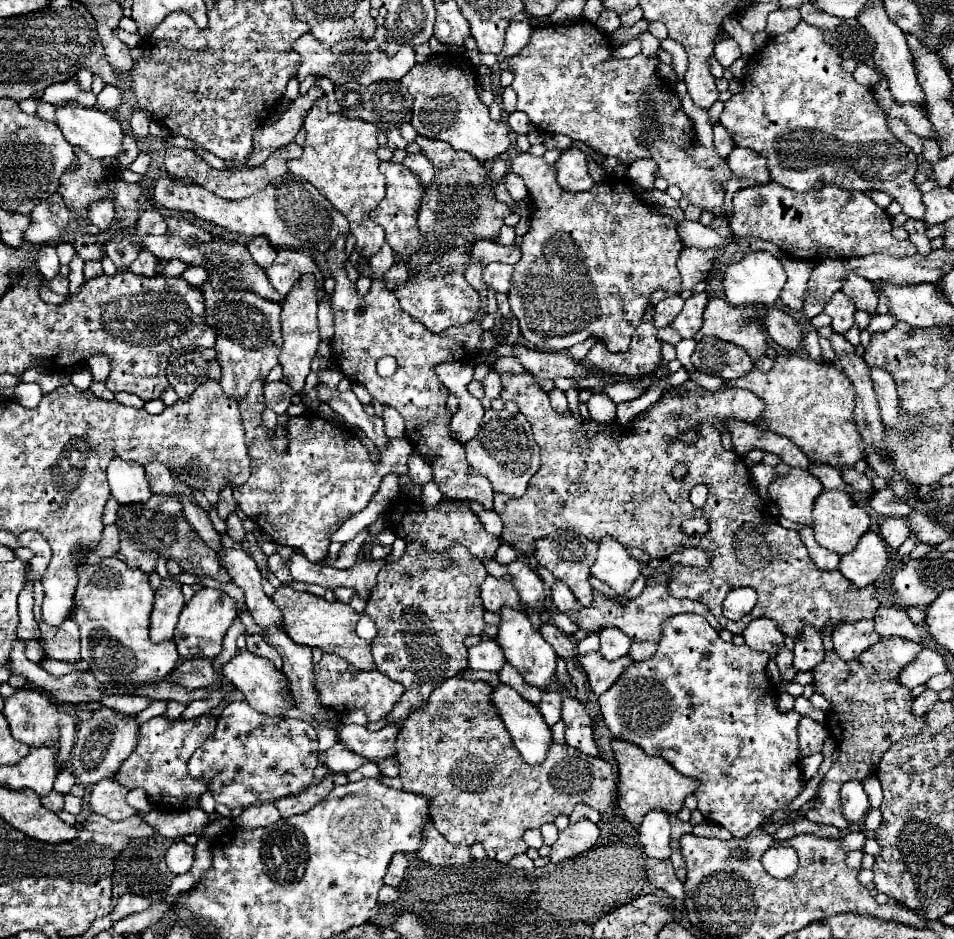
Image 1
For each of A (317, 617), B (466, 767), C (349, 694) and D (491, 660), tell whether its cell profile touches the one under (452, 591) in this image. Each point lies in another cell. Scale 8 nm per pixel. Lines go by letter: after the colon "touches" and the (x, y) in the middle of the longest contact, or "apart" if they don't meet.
A: touches (372, 655)
B: touches (427, 698)
C: touches (396, 682)
D: touches (467, 656)

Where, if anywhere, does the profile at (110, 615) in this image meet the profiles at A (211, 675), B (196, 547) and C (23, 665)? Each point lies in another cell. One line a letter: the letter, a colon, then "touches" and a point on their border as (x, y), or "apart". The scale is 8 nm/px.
A: touches (174, 669)
B: touches (136, 567)
C: touches (112, 682)

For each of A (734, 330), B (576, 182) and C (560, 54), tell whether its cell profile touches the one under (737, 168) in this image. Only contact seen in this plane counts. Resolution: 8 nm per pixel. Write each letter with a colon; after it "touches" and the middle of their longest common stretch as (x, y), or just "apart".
A: apart
B: apart
C: touches (725, 186)

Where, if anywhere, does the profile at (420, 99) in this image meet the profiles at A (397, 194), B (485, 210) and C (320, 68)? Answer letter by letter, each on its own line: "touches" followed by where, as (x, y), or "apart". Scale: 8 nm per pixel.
A: apart
B: touches (454, 149)
C: touches (407, 71)

